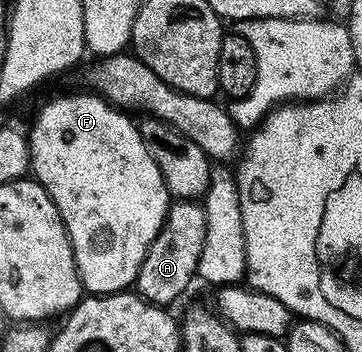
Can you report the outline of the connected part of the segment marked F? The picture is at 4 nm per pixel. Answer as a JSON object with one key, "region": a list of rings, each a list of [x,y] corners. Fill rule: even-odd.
{"region":[[[94,93],[87,95],[59,95],[51,99],[35,115],[35,124],[29,130],[29,142],[31,144],[31,169],[30,174],[35,182],[41,184],[49,193],[53,205],[63,218],[63,224],[67,230],[67,236],[71,242],[71,248],[75,254],[75,264],[79,270],[79,280],[83,283],[84,292],[93,295],[113,295],[116,291],[126,291],[134,284],[137,273],[141,269],[141,261],[145,261],[145,253],[149,245],[157,237],[157,233],[167,220],[169,196],[167,186],[161,177],[161,169],[157,169],[157,161],[149,157],[149,149],[145,149],[145,141],[141,141],[136,120],[130,114],[124,113],[117,107],[111,106],[107,100]]]}

